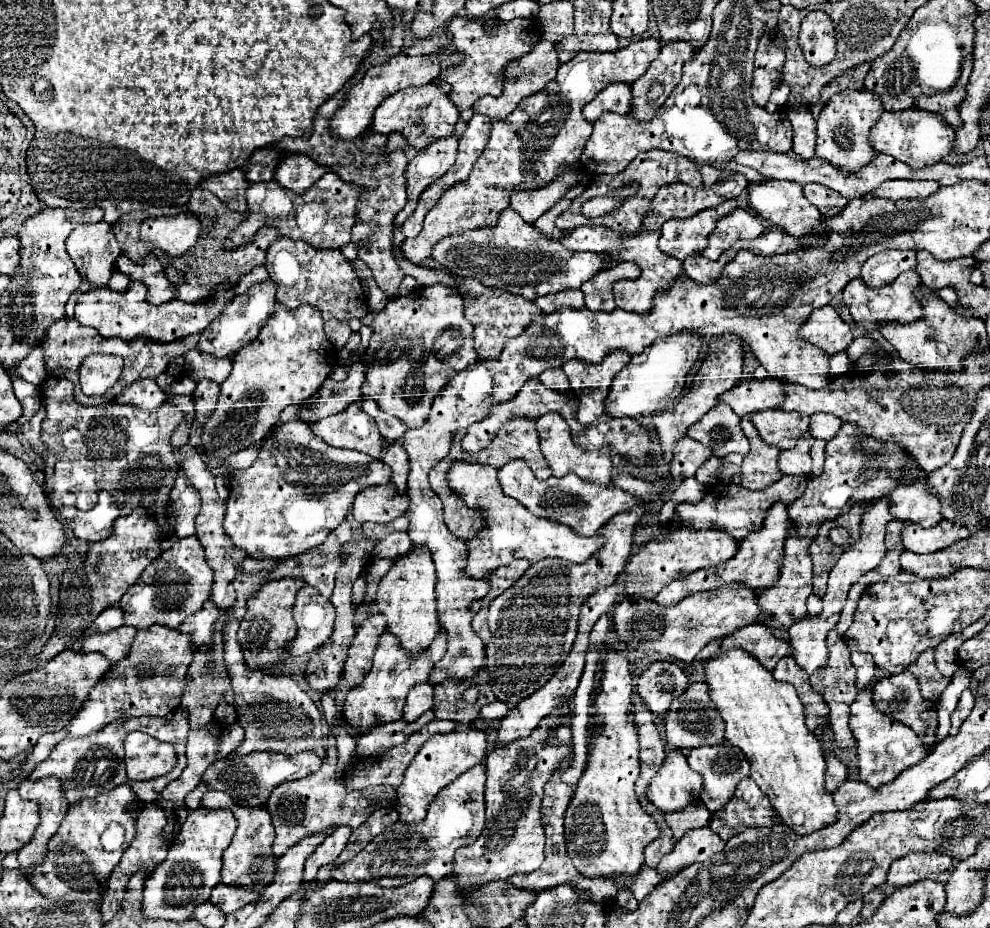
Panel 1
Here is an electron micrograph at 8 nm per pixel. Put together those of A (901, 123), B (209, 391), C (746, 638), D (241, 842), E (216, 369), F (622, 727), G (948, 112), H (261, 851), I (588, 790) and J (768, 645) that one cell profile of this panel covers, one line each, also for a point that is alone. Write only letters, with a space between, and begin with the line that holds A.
A
B
C J
D H
E
F I
G

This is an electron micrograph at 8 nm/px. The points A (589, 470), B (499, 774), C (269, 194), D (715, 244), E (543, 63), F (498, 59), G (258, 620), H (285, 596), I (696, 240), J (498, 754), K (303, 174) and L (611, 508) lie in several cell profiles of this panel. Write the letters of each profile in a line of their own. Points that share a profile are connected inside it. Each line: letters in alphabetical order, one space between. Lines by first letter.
A
B J
C
D
E
F
G H
I
K
L

